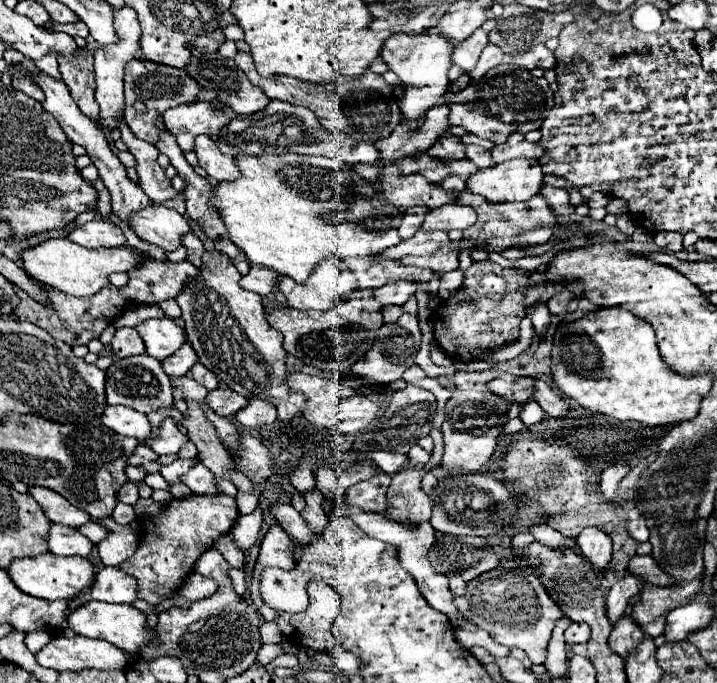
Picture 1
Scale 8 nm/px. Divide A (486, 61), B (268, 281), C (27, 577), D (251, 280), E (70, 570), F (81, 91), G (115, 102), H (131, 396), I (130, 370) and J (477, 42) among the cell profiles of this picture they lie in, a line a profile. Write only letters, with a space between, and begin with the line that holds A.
A
B D
C E
F
G
H I
J

